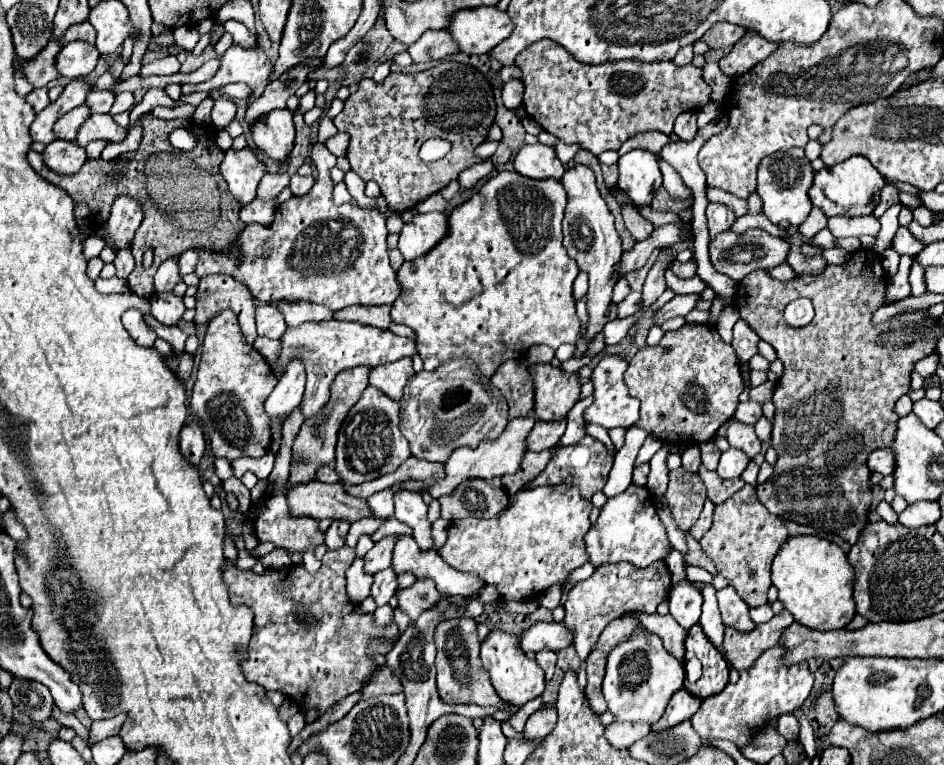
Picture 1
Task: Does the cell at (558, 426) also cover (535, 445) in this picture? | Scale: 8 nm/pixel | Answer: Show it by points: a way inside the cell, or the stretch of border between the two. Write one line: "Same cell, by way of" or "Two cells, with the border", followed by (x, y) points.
Same cell, by way of (548, 440)

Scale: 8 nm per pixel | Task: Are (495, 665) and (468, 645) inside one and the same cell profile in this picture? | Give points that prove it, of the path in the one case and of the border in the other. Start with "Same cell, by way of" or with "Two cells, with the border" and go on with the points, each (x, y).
Two cells, with the border (481, 642), (481, 649), (479, 650), (480, 659), (484, 669), (489, 673), (490, 681), (498, 697), (505, 704), (518, 706), (519, 708)

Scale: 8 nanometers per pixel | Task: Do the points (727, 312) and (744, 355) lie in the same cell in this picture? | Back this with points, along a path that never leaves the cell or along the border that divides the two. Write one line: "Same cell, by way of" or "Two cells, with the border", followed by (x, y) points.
Two cells, with the border (732, 344), (732, 341), (734, 339), (734, 325), (736, 325), (736, 323), (741, 318)

